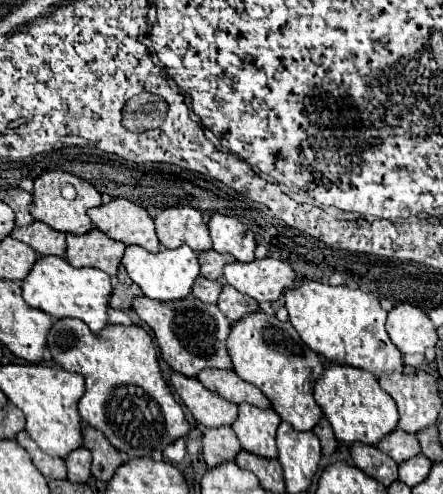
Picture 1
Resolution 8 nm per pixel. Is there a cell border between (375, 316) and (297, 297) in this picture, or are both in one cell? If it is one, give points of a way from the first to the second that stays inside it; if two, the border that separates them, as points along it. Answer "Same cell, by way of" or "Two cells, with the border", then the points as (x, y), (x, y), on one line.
Same cell, by way of (374, 314), (356, 329), (332, 316), (304, 313)

